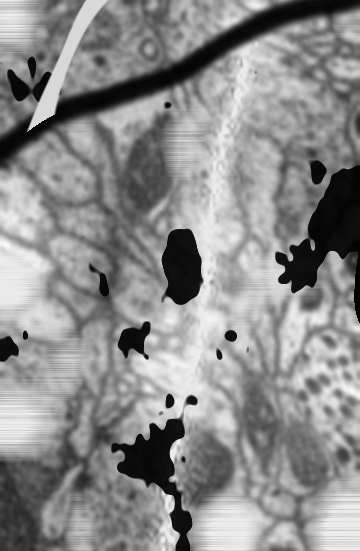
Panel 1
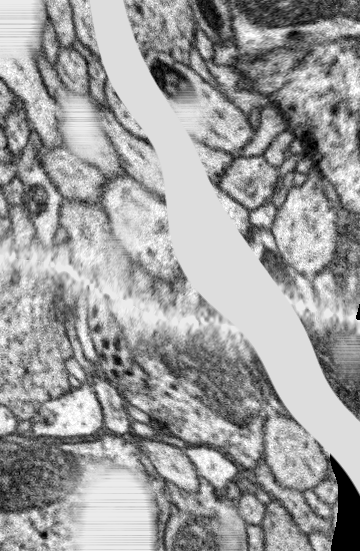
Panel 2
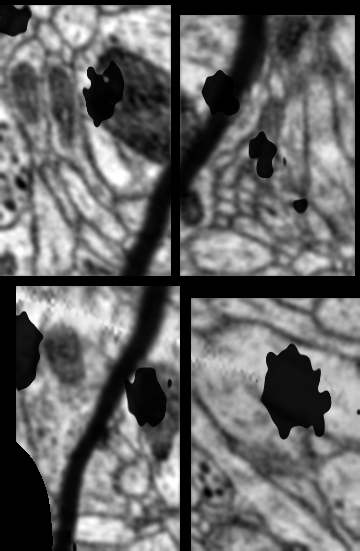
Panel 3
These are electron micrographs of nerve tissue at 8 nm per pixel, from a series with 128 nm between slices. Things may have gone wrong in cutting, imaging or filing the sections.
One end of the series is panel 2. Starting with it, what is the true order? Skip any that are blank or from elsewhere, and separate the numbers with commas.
2, 3, 1

